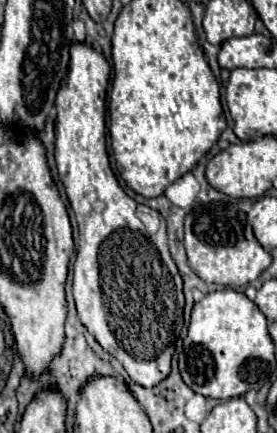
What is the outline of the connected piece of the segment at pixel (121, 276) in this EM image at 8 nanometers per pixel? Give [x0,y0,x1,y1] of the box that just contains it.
[54,43,184,387]

